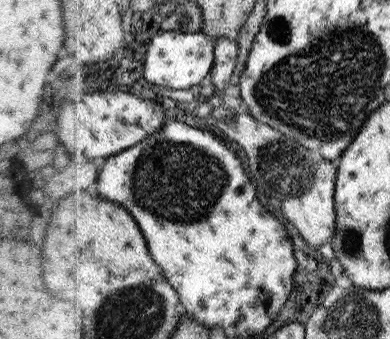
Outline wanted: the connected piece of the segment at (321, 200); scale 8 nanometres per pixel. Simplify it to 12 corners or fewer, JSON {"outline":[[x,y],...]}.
{"outline":[[319,158],[313,186],[283,204],[315,248],[334,239],[336,168]]}

